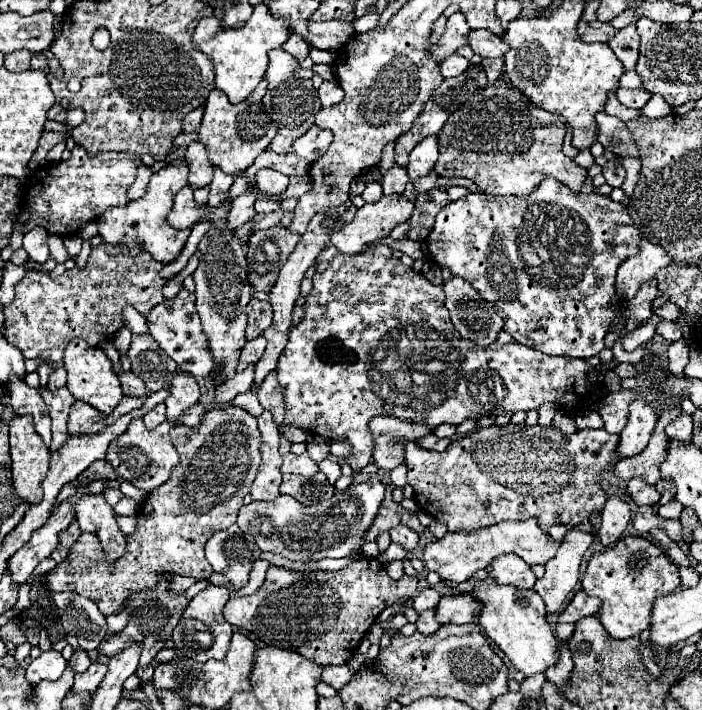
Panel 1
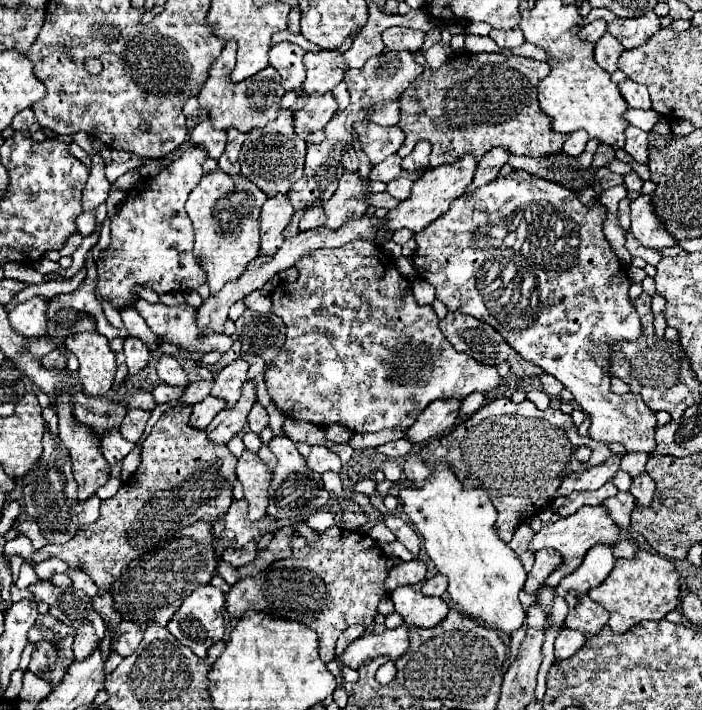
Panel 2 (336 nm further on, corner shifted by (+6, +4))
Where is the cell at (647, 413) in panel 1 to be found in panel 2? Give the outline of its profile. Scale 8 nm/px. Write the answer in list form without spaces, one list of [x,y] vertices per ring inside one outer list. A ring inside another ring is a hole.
[[[610,456],[608,462],[604,462],[600,466],[594,466],[590,470],[586,470],[586,472],[566,476],[566,480],[562,480],[558,492],[554,494],[554,498],[568,496],[568,494],[580,492],[580,490],[598,490],[598,488],[602,488],[618,472],[620,458],[622,456]]]

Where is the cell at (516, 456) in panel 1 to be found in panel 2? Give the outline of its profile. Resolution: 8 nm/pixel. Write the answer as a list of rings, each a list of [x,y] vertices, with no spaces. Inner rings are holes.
[[[498,396],[446,436],[430,440],[422,450],[408,456],[404,474],[414,488],[420,488],[434,464],[446,462],[466,488],[496,488],[496,496],[492,496],[498,510],[496,530],[504,542],[510,542],[516,526],[550,506],[554,492],[568,474],[604,464],[610,456],[608,444],[580,436],[572,418],[560,410],[548,408],[542,412],[528,400],[516,404],[506,396]],[[582,444],[592,448],[592,458],[584,464],[576,460],[576,448]]]

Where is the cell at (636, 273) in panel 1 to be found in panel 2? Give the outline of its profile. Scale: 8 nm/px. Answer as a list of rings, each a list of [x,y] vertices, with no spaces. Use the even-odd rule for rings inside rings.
[[[640,194],[636,200],[630,202],[630,208],[630,230],[640,244],[644,244],[646,248],[666,248],[676,244],[676,240],[670,238],[670,232],[664,228],[654,212],[652,194]]]

